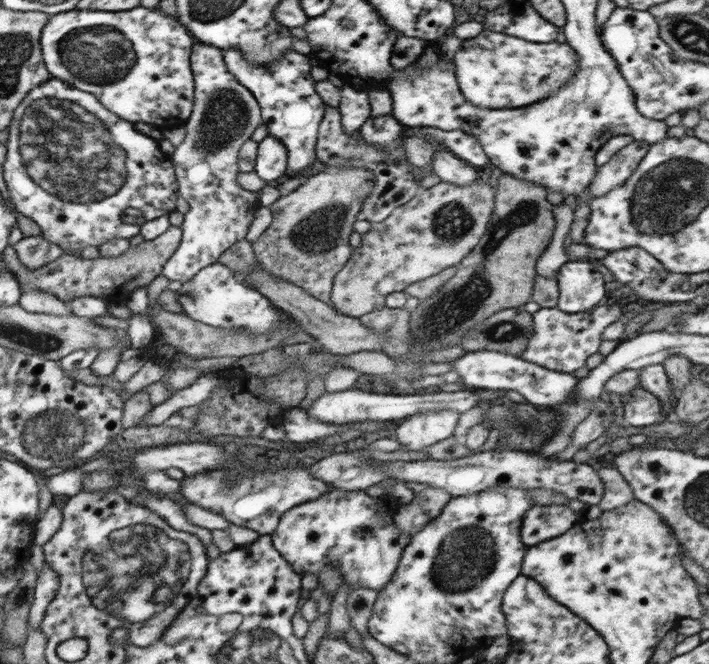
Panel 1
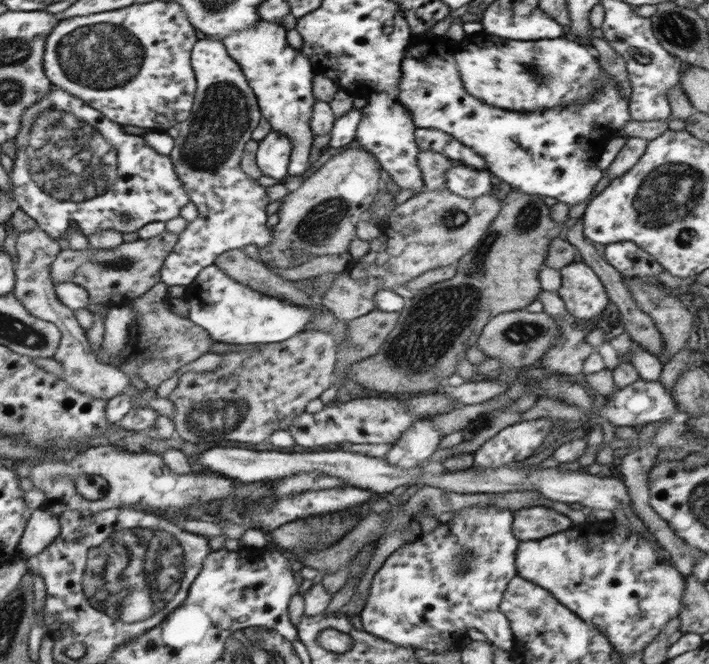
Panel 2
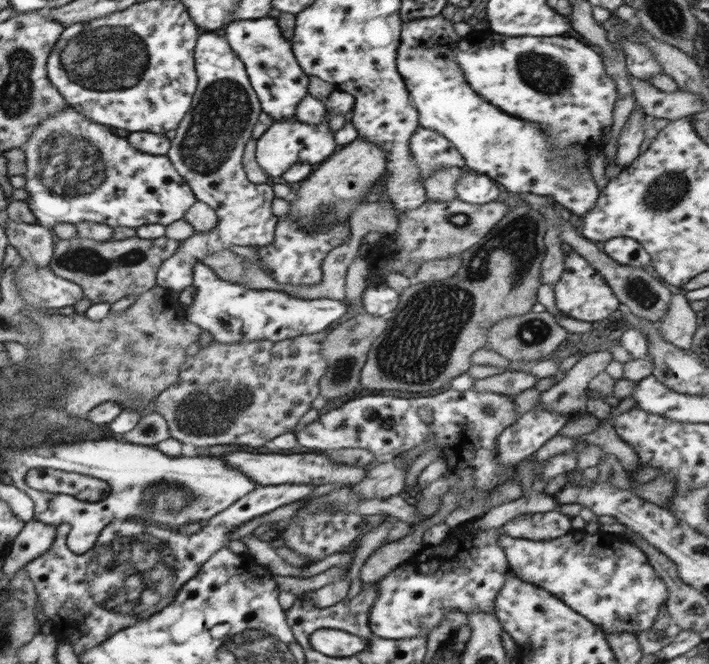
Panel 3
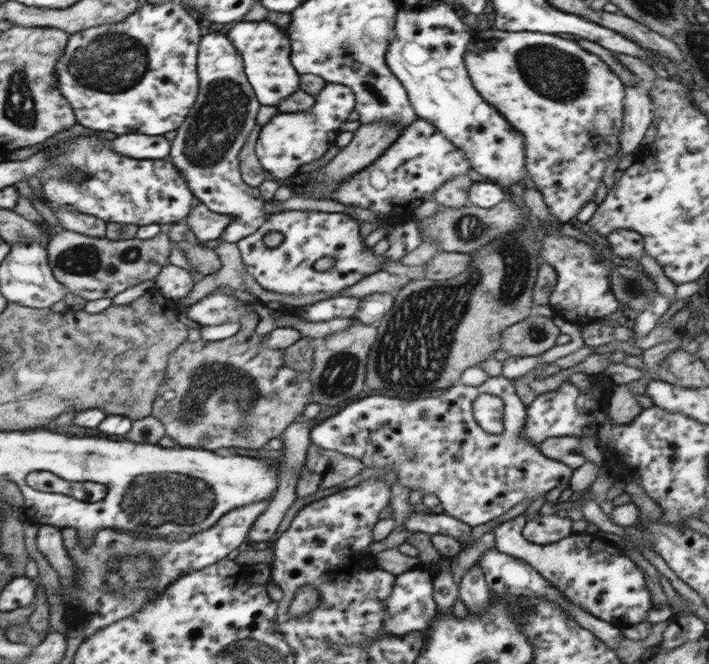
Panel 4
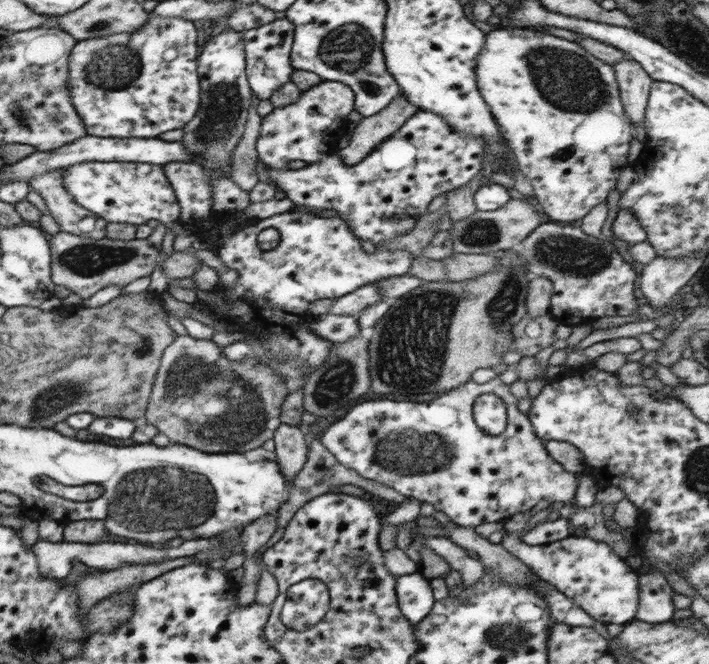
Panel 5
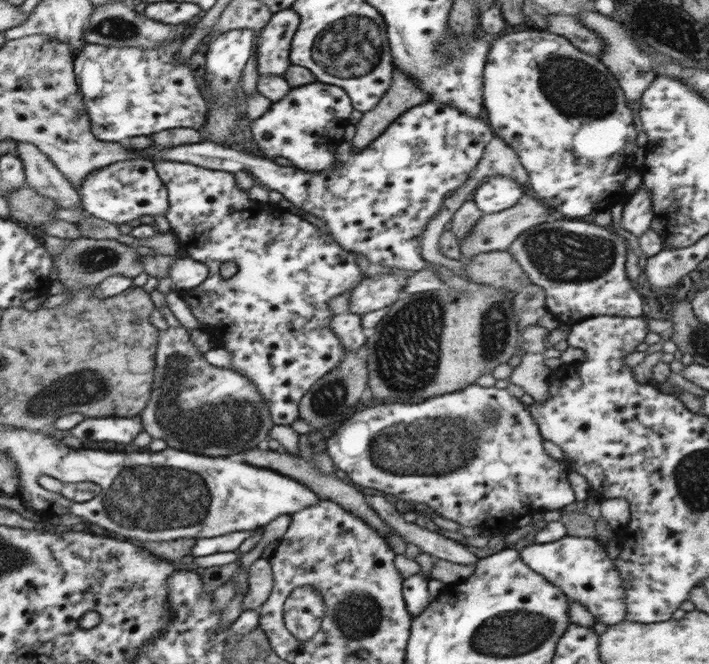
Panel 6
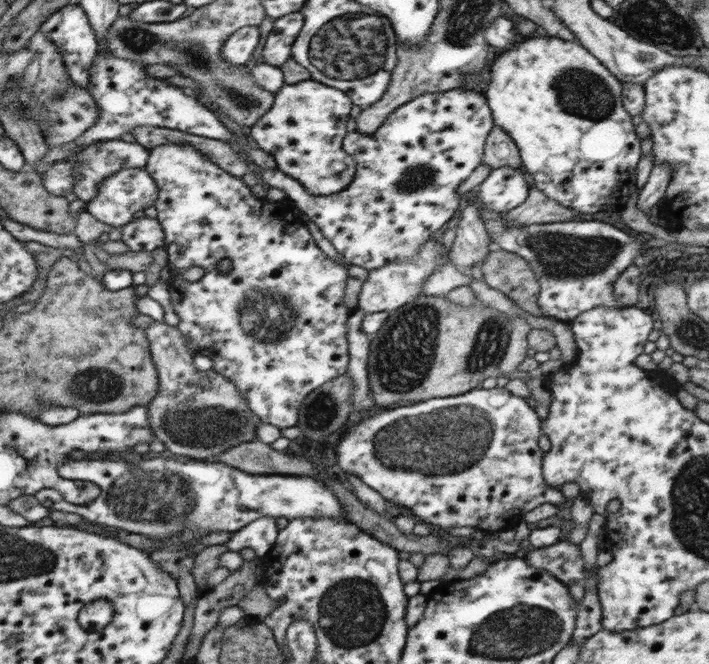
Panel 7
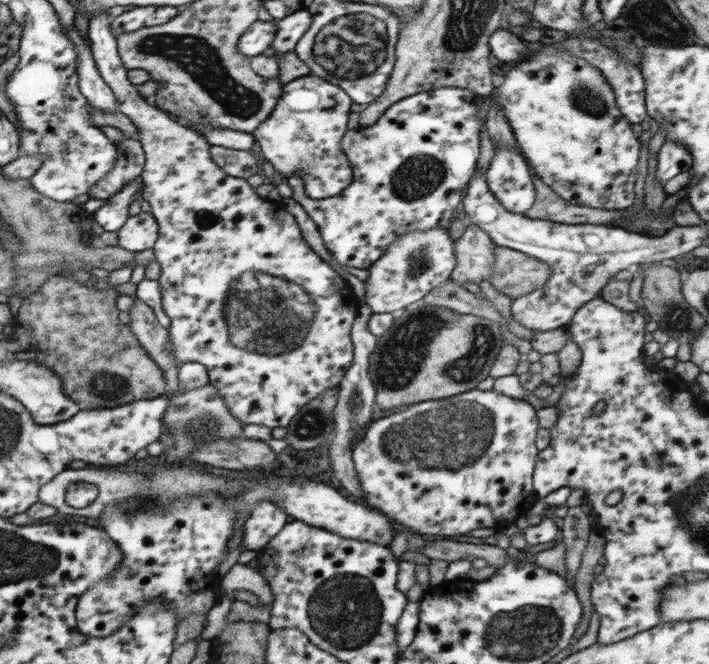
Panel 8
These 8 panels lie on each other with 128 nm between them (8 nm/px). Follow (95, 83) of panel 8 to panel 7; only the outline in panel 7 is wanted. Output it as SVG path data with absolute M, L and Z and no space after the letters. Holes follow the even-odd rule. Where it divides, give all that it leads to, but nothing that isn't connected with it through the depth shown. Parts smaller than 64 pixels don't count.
M68 4L58 11L48 16L39 27L39 32L44 32L56 45L59 46L60 53L63 54L64 61L69 69L71 82L80 87L90 90L90 65L94 61L97 53L97 40L94 29L88 21L86 11L80 5Z

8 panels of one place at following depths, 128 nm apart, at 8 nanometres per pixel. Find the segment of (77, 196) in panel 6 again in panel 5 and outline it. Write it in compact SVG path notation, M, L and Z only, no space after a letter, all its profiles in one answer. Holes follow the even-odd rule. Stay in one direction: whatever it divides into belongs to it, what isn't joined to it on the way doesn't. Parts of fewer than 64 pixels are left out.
M59 169L32 179L32 188L45 200L52 218L60 225L61 232L100 240L106 238L108 221L82 208L66 192L62 184L63 170Z

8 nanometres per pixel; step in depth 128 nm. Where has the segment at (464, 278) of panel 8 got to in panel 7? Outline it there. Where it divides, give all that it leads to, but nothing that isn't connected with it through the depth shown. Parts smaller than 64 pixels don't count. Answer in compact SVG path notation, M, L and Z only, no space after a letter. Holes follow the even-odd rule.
M474 203L464 206L462 217L455 227L453 246L447 251L447 258L458 270L469 273L472 265L482 262L493 247L490 246L489 236L484 219Z

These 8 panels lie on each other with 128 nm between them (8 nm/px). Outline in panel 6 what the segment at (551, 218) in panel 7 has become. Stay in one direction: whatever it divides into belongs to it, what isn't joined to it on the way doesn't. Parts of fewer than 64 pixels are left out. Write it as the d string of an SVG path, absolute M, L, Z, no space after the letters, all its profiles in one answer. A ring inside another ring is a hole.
M528 195L520 197L514 206L506 210L489 215L483 214L460 243L462 257L465 259L492 251L506 251L521 233L538 224L546 223L548 215L548 206L537 197Z

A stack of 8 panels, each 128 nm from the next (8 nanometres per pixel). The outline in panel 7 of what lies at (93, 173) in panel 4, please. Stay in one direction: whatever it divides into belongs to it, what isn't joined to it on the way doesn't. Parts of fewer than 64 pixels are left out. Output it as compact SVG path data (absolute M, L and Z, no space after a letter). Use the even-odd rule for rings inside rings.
M145 167L124 168L108 176L106 180L100 181L100 191L96 193L94 199L86 202L86 210L100 222L104 222L112 228L122 228L133 220L136 212L154 206L156 198L158 198L156 181L150 177Z

